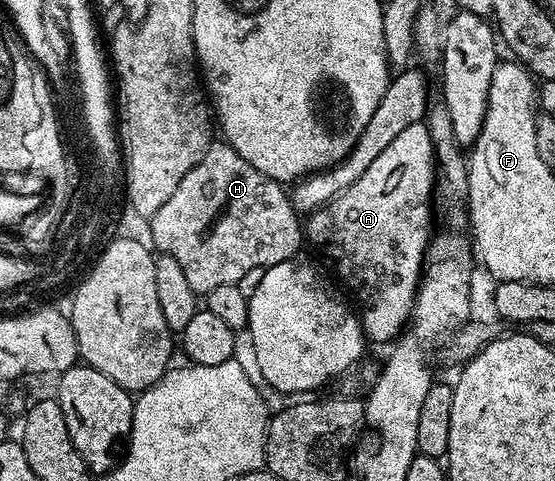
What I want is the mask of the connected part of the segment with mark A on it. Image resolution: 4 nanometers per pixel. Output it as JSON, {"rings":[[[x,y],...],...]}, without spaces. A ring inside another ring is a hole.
{"rings":[[[425,122],[408,125],[408,129],[404,129],[384,147],[359,181],[353,182],[344,193],[318,211],[311,212],[307,216],[308,221],[305,220],[307,242],[311,242],[334,263],[339,277],[356,295],[363,334],[371,342],[395,340],[413,314],[425,253],[432,238],[430,219],[434,217],[431,203],[435,186],[436,156],[430,131]]]}

